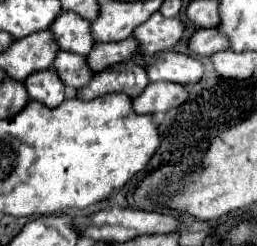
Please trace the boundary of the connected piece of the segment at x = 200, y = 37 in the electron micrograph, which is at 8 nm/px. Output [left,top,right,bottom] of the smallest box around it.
[189,29,229,55]

